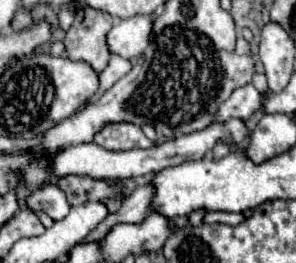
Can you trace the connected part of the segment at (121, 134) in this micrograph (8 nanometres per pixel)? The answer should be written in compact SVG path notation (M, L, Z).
M120 122L112 126L104 126L100 134L96 134L94 142L106 150L132 150L132 148L152 148L154 142L148 140L142 128Z

